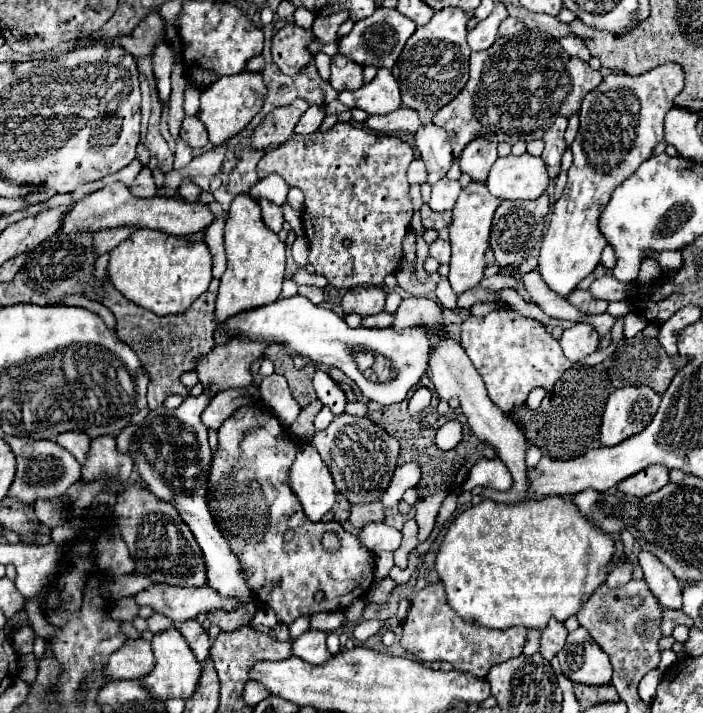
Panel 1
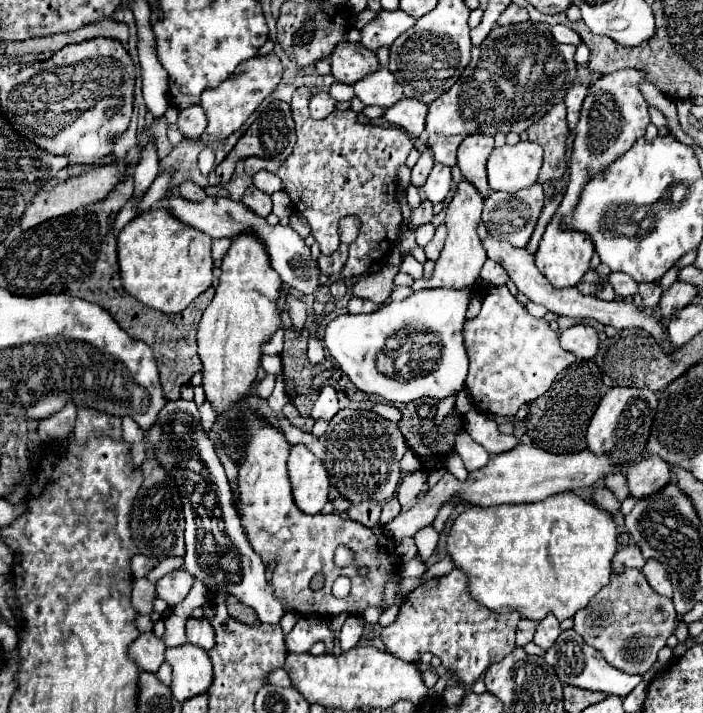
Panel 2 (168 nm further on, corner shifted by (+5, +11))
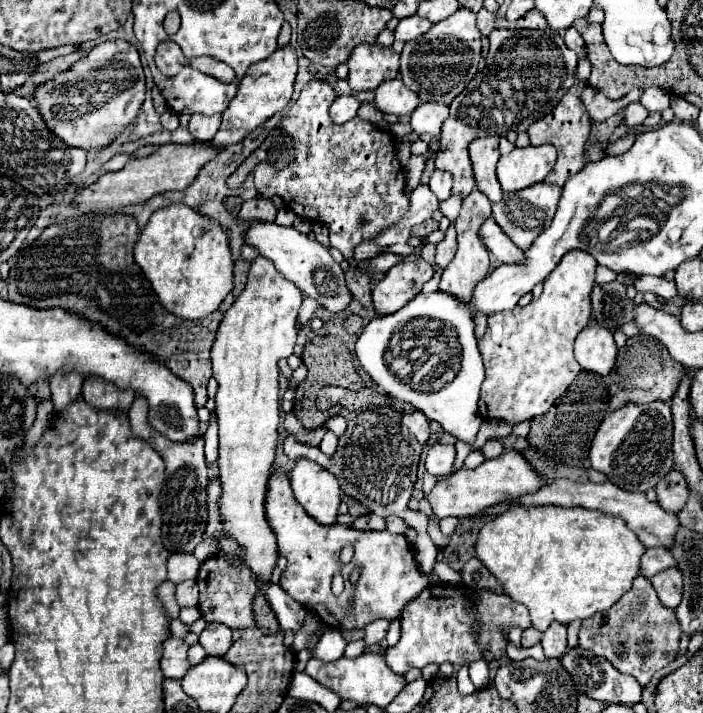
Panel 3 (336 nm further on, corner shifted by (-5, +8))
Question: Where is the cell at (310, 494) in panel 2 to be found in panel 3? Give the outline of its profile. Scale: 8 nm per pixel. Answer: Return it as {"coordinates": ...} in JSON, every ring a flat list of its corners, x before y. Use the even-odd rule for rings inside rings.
{"coordinates":[[299,458,291,470,291,488,305,512,319,524,335,522,341,490,331,472,307,458]]}

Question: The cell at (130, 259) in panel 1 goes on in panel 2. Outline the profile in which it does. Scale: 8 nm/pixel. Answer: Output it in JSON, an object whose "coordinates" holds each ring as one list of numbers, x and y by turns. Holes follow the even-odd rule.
{"coordinates":[[165,207,137,215,117,237,119,269,125,291,157,311,169,315,181,313,213,283,211,243,213,239,209,235,181,223]]}

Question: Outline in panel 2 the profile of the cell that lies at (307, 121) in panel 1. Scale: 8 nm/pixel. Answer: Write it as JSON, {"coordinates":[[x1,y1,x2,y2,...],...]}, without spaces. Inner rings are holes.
{"coordinates":[[317,93,309,101,309,111,313,119,325,119,329,113,335,111,337,101,329,93]]}

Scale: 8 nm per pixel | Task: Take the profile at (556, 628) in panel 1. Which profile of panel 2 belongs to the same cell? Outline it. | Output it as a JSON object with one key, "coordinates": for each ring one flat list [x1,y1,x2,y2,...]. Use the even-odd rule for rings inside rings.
{"coordinates":[[549,613,541,623,537,623,537,631,535,631,535,639,533,643,539,645,543,651,547,651,559,637,561,633,561,627,559,627,559,621,555,619,553,613]]}

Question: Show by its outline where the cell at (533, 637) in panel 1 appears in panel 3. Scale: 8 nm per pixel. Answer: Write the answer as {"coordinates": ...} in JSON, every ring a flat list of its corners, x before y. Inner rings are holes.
{"coordinates":[[529,626,527,630,523,630,523,638,521,638,521,644,525,646,525,648,529,648,529,646,535,646,535,644,539,644,541,642,541,632,537,630,537,628,533,628,533,626]]}

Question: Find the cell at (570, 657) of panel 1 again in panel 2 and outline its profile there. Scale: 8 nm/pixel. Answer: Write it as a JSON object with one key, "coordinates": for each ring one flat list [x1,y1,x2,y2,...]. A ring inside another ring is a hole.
{"coordinates":[[573,629,563,631,559,635,557,643,553,645,553,649,545,651,543,659,555,669,561,683,581,687,581,689,589,689,589,691,601,691,601,693,607,693,607,695,625,697,643,681,641,675,627,675,627,673,607,665,607,661,603,661,603,657,601,657,601,653,597,653,597,649,593,649,591,645,585,645,583,637,577,635]]}

